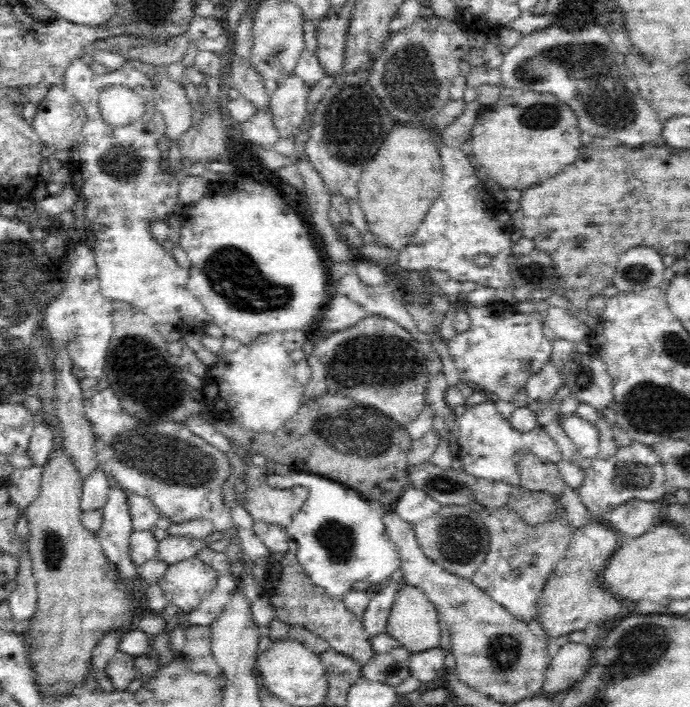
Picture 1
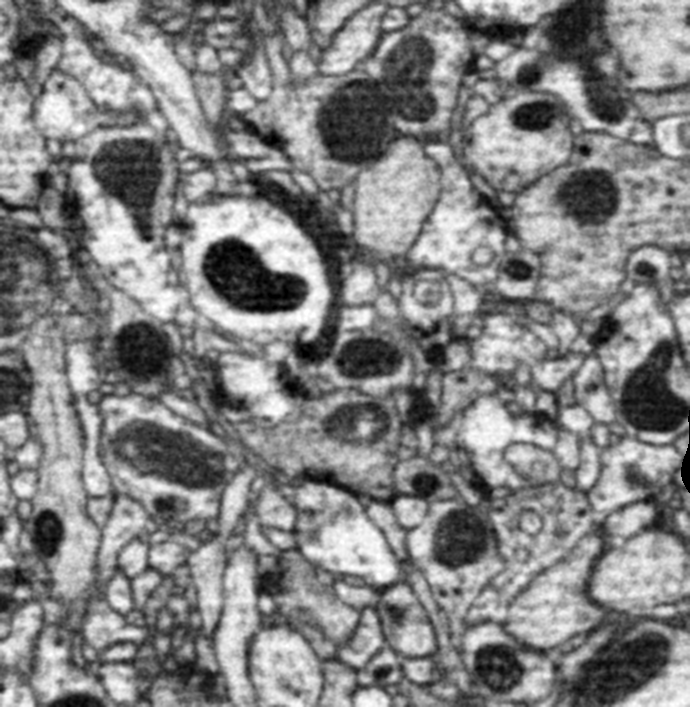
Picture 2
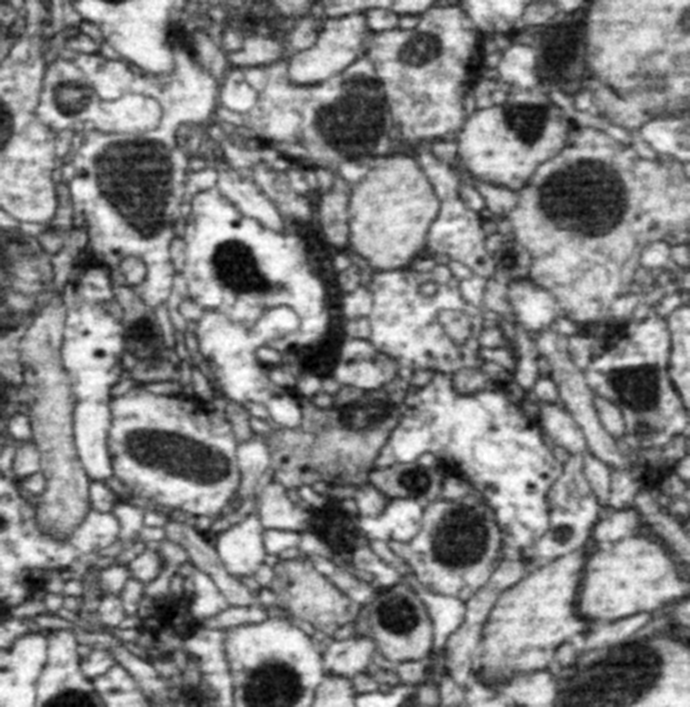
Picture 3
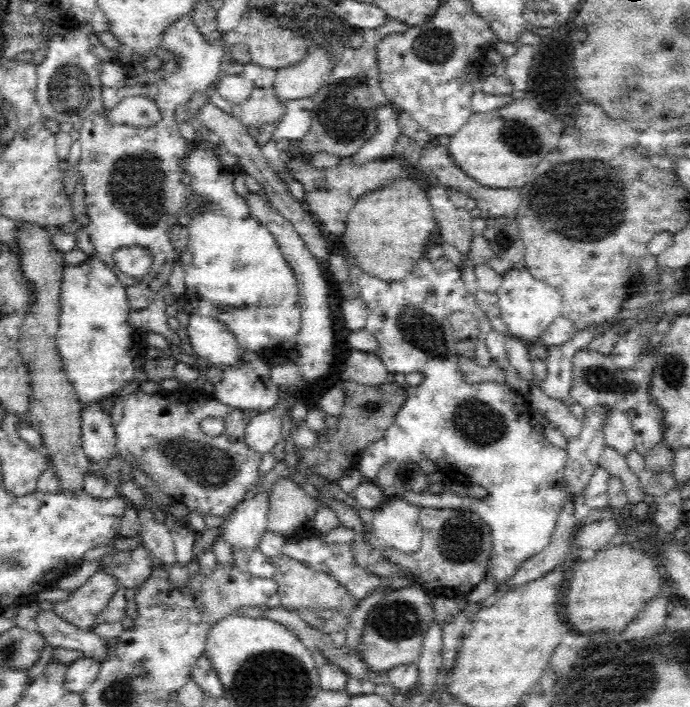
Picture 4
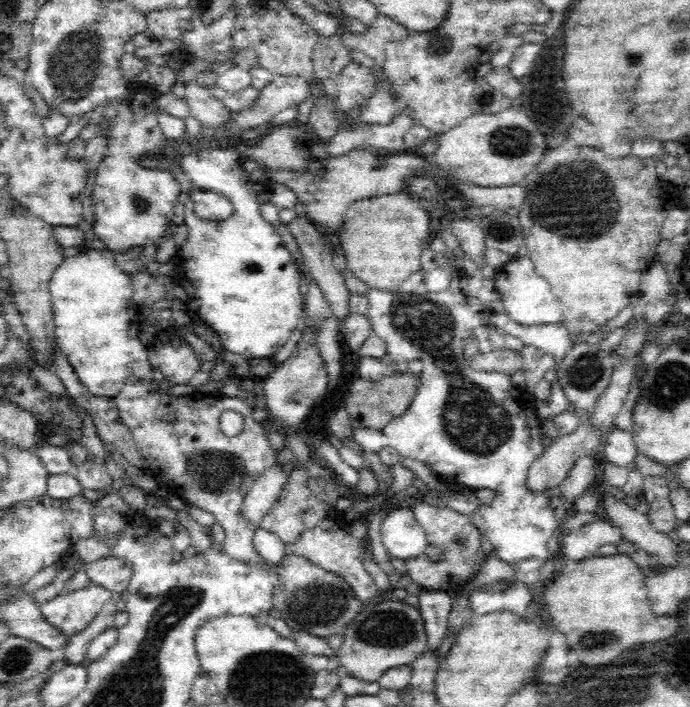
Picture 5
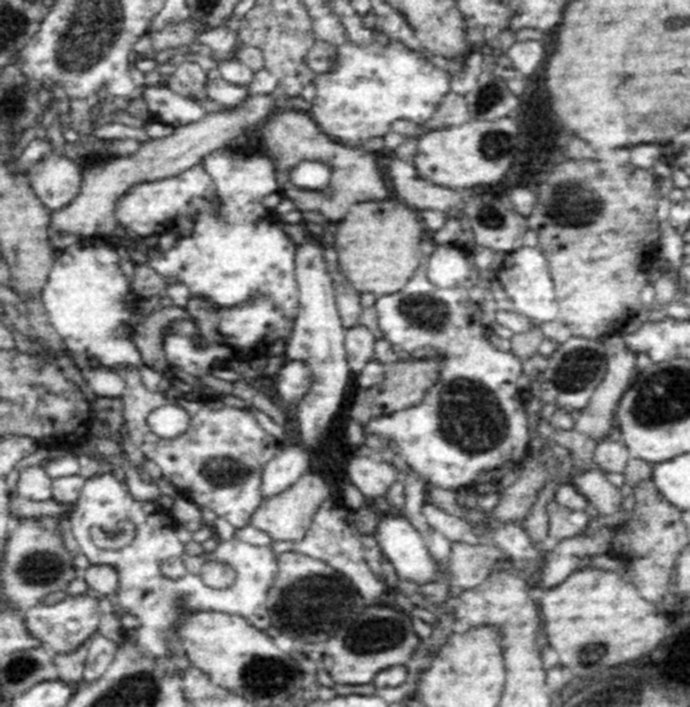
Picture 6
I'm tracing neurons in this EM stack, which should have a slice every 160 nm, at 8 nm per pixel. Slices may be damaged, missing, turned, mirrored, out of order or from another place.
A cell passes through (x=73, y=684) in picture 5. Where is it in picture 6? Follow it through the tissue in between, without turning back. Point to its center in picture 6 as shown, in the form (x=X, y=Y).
(x=43, y=702)

